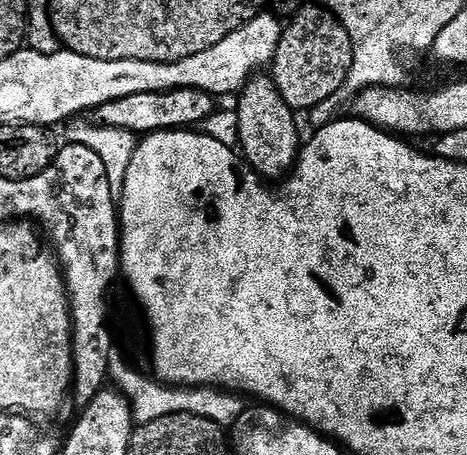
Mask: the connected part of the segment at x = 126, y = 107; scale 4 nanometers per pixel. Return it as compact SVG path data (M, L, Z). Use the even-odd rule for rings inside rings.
M170 90L158 94L130 94L127 98L114 98L114 102L106 102L101 108L95 109L95 123L110 126L118 130L130 130L137 134L153 132L175 132L192 130L203 120L212 116L218 104L217 97L206 90Z

